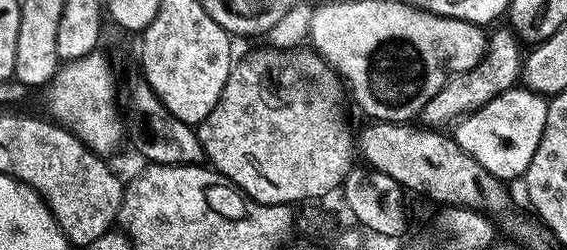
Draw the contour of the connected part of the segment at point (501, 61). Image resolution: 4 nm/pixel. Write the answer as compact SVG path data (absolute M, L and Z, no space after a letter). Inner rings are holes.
M513 29L490 31L487 39L487 51L483 54L483 59L473 68L460 74L454 74L448 82L442 83L426 102L422 103L421 110L423 110L424 118L422 121L428 127L443 128L446 122L454 123L463 115L483 106L489 100L493 100L501 92L516 89L525 61L525 50L522 48L524 49L521 39Z

